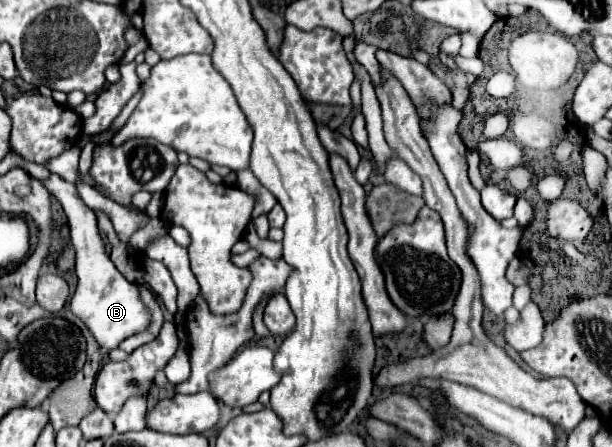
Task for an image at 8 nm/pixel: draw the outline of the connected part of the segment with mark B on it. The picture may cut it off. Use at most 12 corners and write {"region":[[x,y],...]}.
{"region":[[50,175],[76,249],[70,309],[110,353],[150,325],[110,261],[96,213]]}

